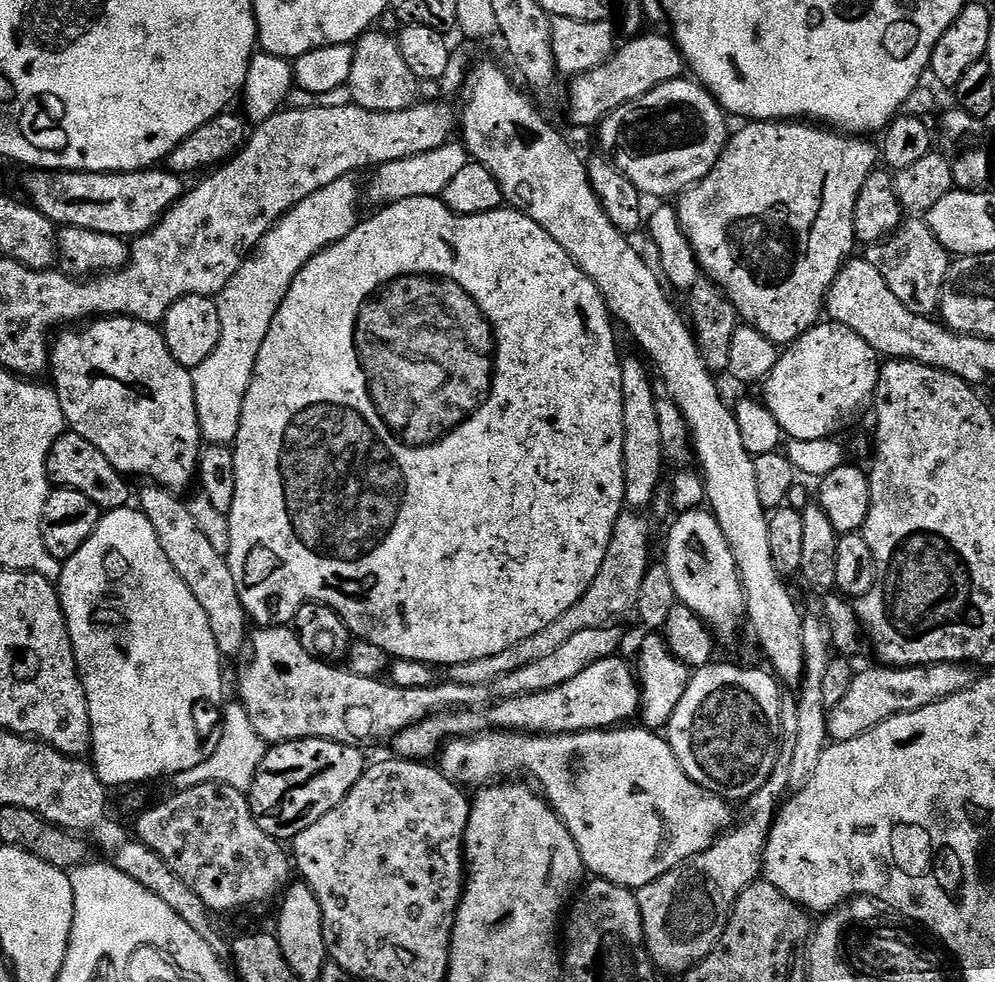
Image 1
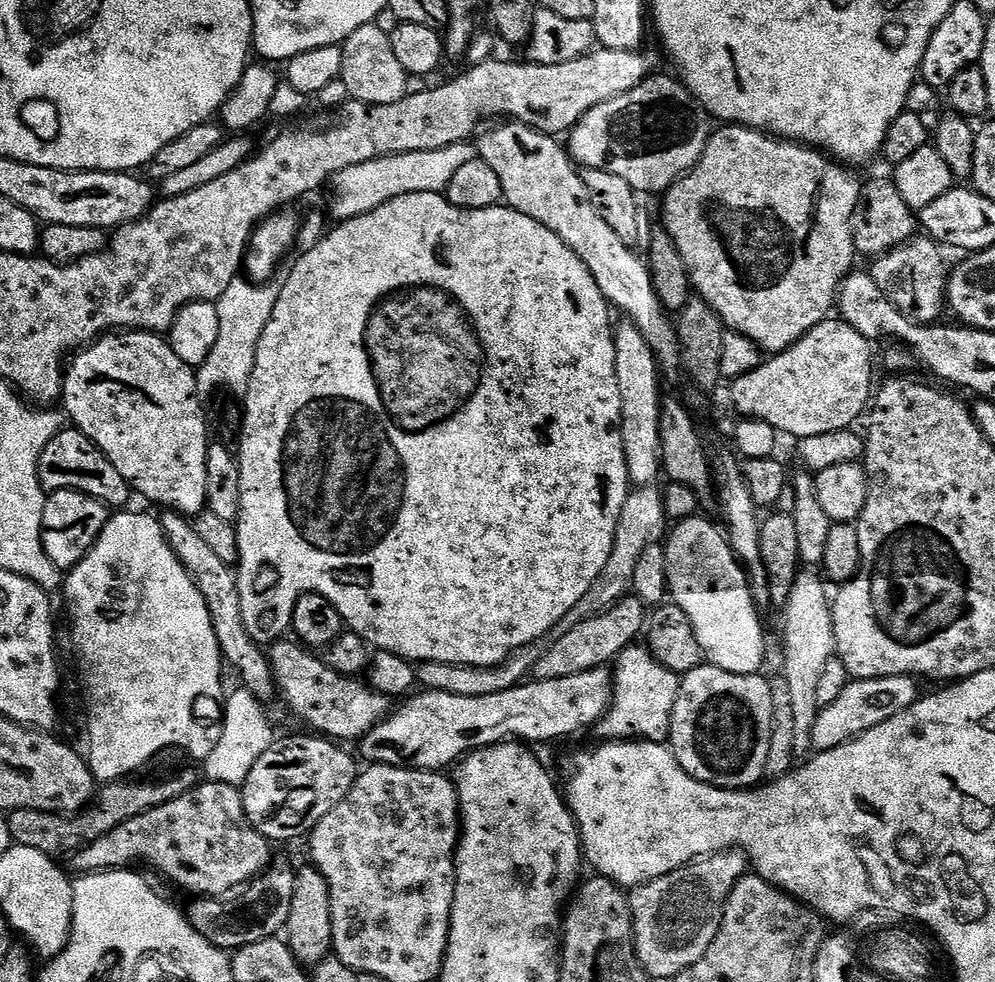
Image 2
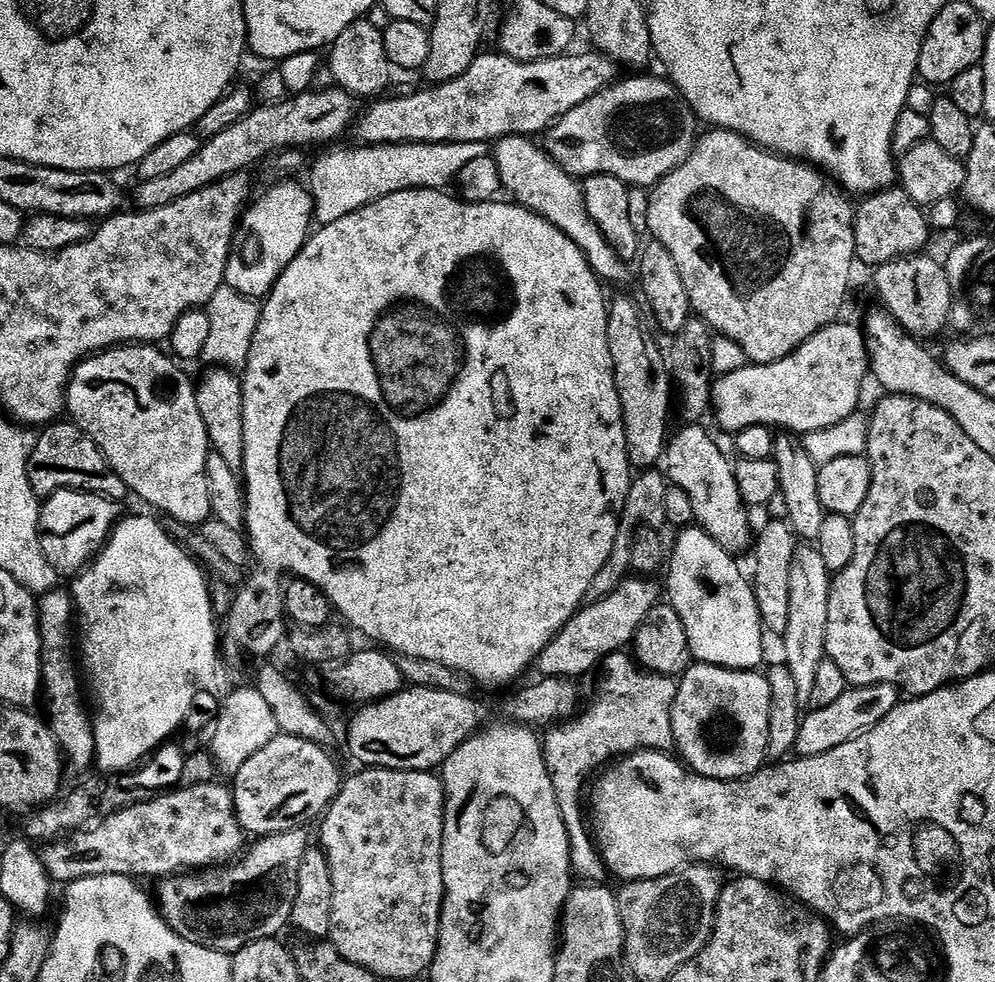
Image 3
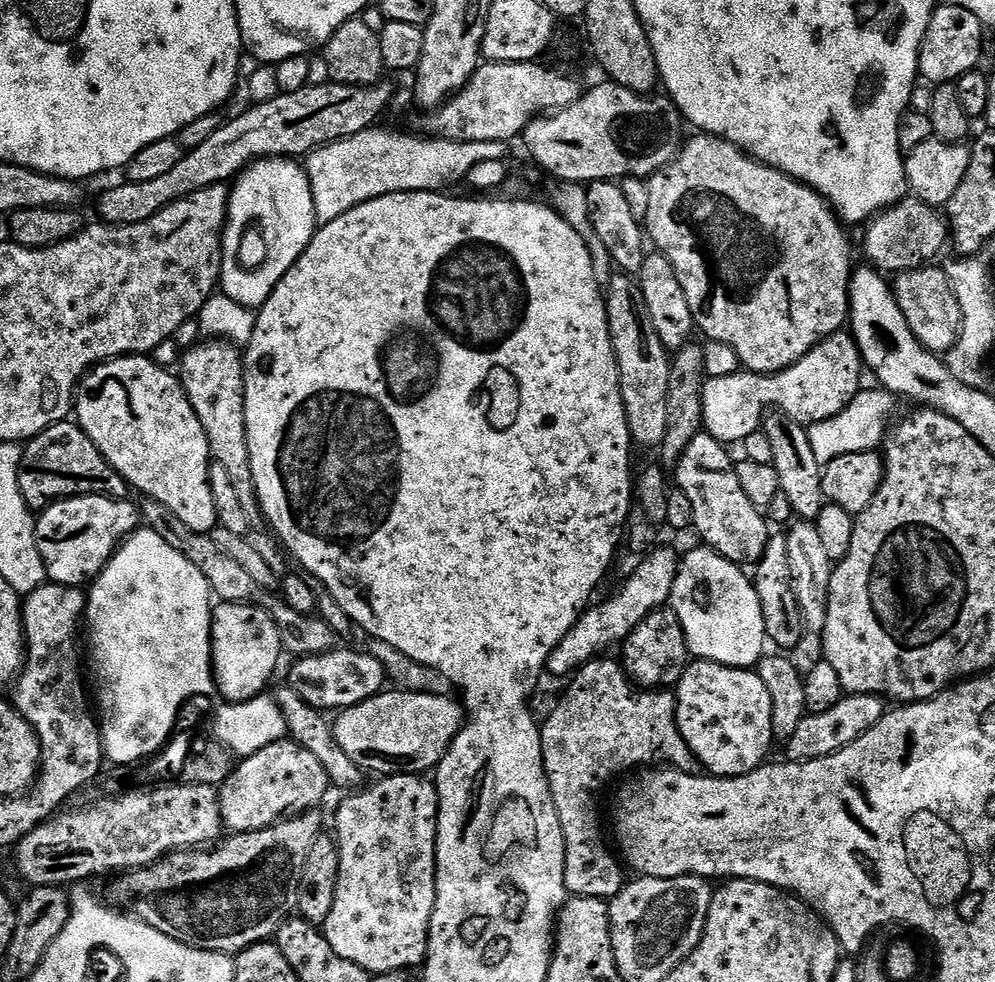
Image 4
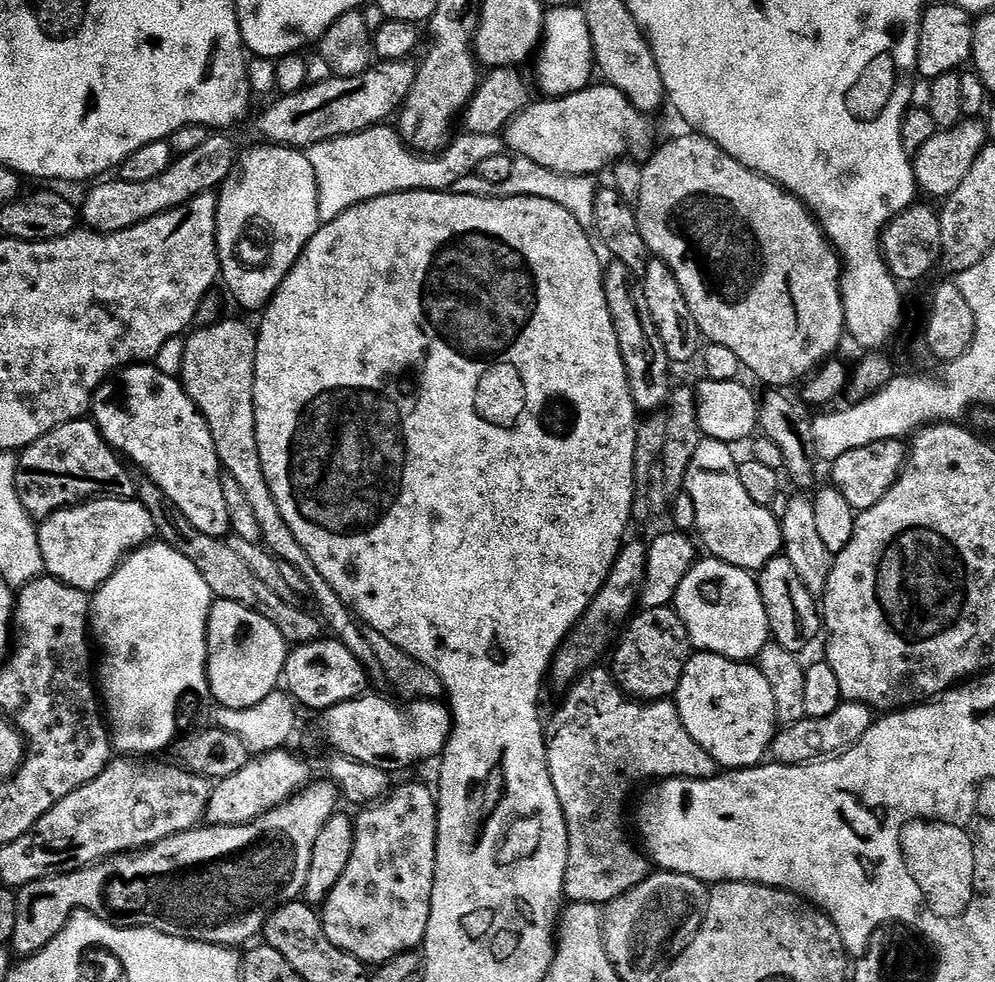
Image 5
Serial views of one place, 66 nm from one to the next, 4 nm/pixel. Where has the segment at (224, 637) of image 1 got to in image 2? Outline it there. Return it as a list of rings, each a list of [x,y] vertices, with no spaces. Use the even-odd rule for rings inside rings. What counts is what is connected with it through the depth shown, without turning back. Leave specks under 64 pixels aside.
[[[168,510],[161,515],[160,521],[168,544],[182,562],[183,568],[191,574],[199,593],[206,601],[211,625],[214,626],[215,636],[218,638],[221,657],[240,674],[239,683],[247,688],[250,694],[254,694],[256,700],[268,702],[276,692],[276,679],[267,653],[246,633],[245,623],[242,622],[241,598],[238,595],[235,571],[231,565],[221,562],[207,547],[206,542],[199,538],[195,525],[187,517]]]

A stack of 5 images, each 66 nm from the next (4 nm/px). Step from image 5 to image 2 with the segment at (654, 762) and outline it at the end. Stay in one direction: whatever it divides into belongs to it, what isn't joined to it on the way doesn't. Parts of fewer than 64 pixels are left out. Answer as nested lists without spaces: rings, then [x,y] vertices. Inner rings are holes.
[[[643,643],[632,644],[614,661],[614,695],[612,704],[604,713],[597,724],[594,732],[600,735],[599,739],[604,742],[618,740],[648,740],[652,744],[664,744],[669,739],[672,730],[672,711],[674,702],[678,702],[678,690],[680,689],[681,673],[674,670],[666,670],[658,658]]]

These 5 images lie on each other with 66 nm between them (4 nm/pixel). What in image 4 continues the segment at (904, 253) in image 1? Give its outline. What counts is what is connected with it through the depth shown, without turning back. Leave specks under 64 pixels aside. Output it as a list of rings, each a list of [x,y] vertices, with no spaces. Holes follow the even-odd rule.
[[[925,266],[899,273],[895,277],[896,282],[894,280],[894,293],[898,310],[906,314],[906,322],[910,330],[914,330],[914,338],[918,338],[918,342],[922,342],[926,350],[947,354],[956,346],[956,339],[960,336],[962,312],[958,306],[958,298],[954,298],[947,271],[943,267],[936,267]]]

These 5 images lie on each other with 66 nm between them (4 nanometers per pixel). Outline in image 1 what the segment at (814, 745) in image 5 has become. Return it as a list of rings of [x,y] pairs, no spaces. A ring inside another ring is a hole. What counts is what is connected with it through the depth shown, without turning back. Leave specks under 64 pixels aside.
[[[927,664],[913,668],[875,667],[868,668],[865,672],[857,671],[850,682],[850,690],[846,690],[846,698],[842,698],[842,702],[838,702],[838,706],[834,706],[827,713],[827,735],[833,741],[858,738],[863,732],[869,732],[874,726],[886,722],[891,716],[922,710],[922,706],[930,706],[934,702],[945,700],[966,690],[978,679],[977,673],[972,673],[975,671],[967,664]]]

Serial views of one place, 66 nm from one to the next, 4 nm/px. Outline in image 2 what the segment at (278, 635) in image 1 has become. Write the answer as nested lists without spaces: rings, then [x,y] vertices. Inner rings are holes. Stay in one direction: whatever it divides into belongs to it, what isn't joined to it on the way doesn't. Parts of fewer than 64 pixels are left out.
[[[629,594],[619,600],[612,608],[599,612],[594,618],[586,618],[586,622],[578,622],[570,634],[562,634],[562,638],[552,640],[545,647],[544,657],[536,663],[534,676],[537,680],[550,678],[570,678],[570,674],[582,674],[586,670],[603,668],[611,665],[617,656],[632,644],[641,639],[646,628],[646,605],[643,601]],[[277,642],[271,645],[270,648],[270,661],[272,667],[272,673],[276,679],[276,692],[278,696],[281,696],[282,699],[288,703],[288,708],[305,724],[305,729],[311,730],[313,733],[319,734],[324,738],[331,738],[336,742],[344,742],[340,740],[353,740],[353,742],[359,742],[364,739],[364,735],[367,734],[378,723],[378,721],[384,719],[390,711],[390,700],[389,697],[383,696],[381,692],[375,692],[372,687],[367,683],[361,682],[359,679],[353,678],[351,676],[343,676],[340,672],[335,672],[331,666],[325,664],[323,659],[319,655],[313,654],[309,649],[301,646],[299,643],[291,642],[292,644],[284,644],[285,642]]]

